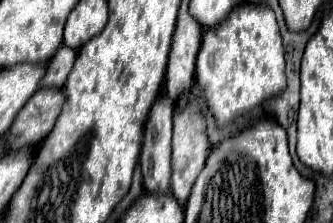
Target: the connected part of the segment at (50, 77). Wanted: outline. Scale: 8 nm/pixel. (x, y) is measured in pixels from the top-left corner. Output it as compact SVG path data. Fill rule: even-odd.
M61 46L57 50L57 54L53 56L53 60L47 66L47 72L41 80L41 86L49 86L49 88L61 88L67 80L67 74L71 72L73 64L75 64L75 56L77 52L71 50L69 46Z

